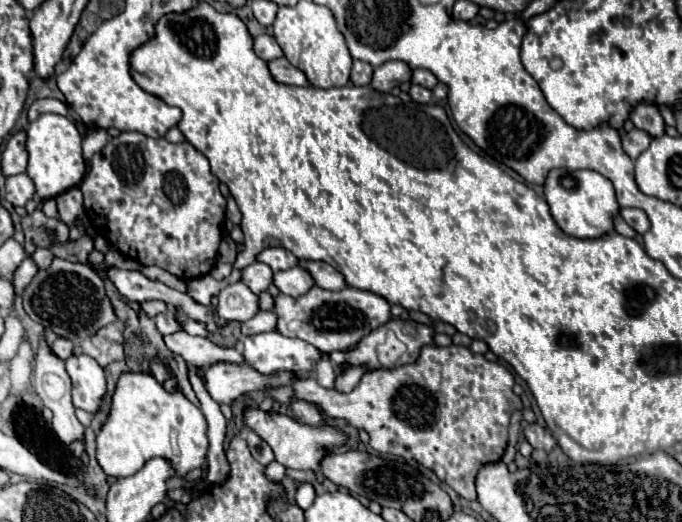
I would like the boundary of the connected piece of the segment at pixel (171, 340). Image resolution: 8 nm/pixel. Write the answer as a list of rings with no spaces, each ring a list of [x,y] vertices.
[[[178,332],[178,334],[164,336],[164,342],[174,354],[180,354],[188,364],[194,364],[198,368],[208,368],[218,362],[236,364],[236,366],[242,364],[242,354],[238,354],[234,348],[218,346],[208,338]]]

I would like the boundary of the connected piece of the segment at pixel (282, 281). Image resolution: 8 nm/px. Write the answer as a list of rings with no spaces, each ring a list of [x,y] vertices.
[[[292,266],[288,270],[280,270],[280,272],[274,272],[274,286],[282,292],[282,294],[288,294],[288,296],[302,296],[306,294],[312,286],[314,286],[314,280],[310,278],[310,274],[298,266]]]

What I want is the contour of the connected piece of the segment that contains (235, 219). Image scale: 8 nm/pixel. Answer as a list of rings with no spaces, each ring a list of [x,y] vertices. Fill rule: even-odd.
[[[229,195],[227,198],[226,217],[234,225],[240,225],[241,223],[241,218],[242,218],[241,212],[231,195]]]

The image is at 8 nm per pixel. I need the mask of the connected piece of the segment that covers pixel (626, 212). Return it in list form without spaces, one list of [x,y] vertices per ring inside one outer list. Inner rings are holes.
[[[622,208],[620,210],[620,216],[638,232],[638,234],[644,234],[648,228],[650,228],[650,222],[646,218],[646,214],[638,208]]]

